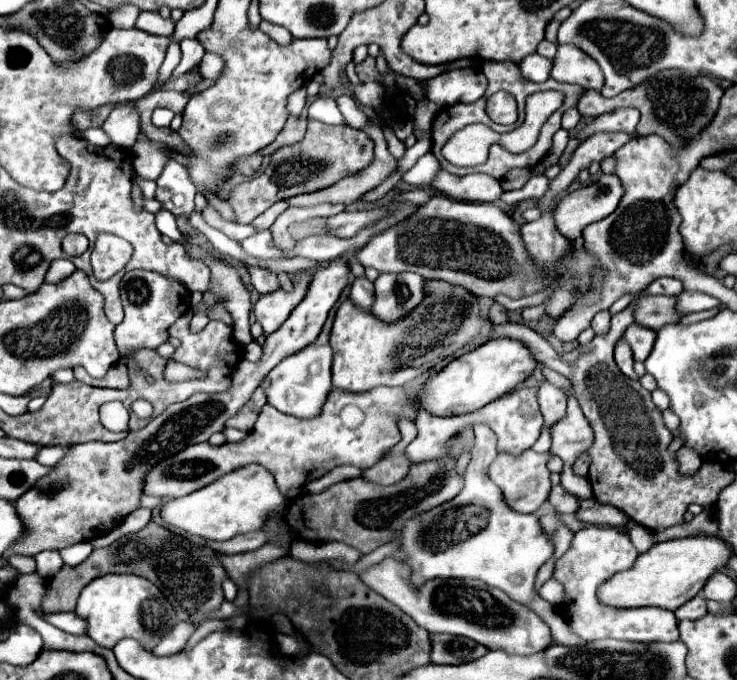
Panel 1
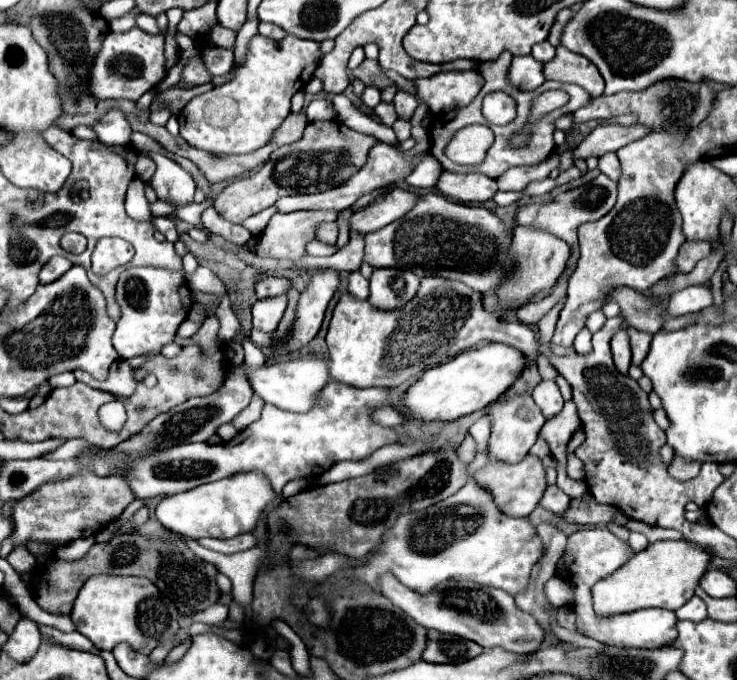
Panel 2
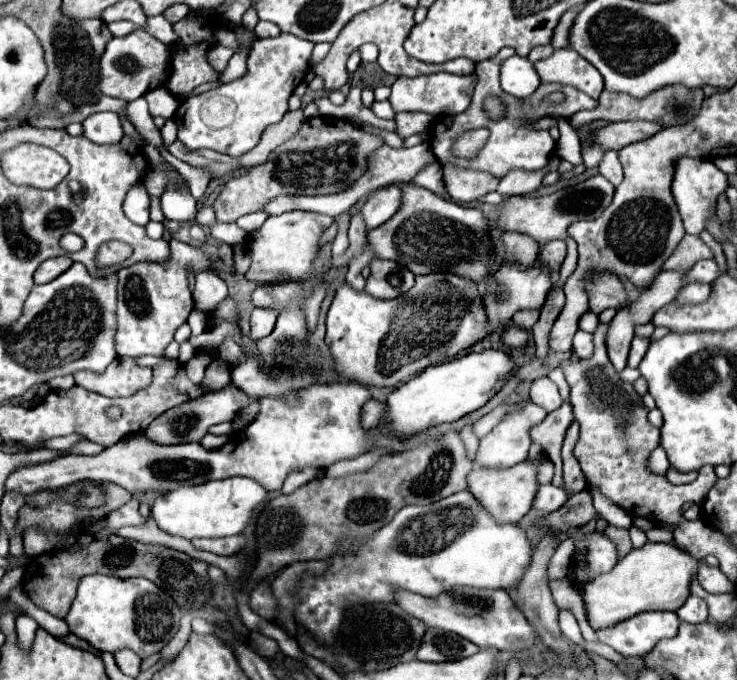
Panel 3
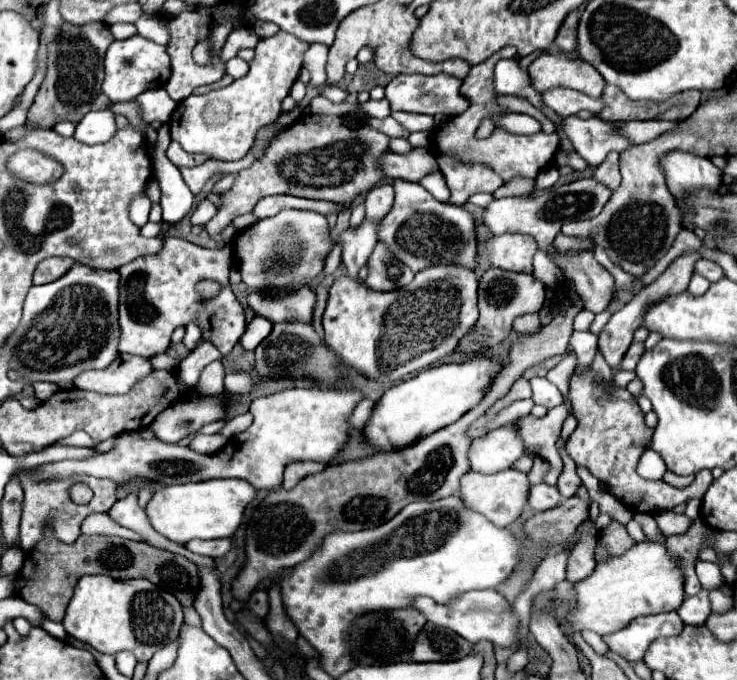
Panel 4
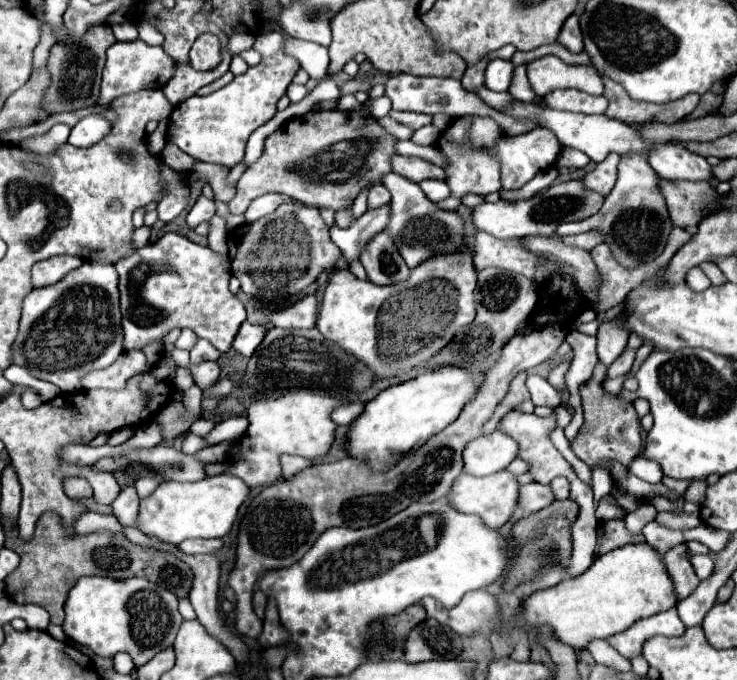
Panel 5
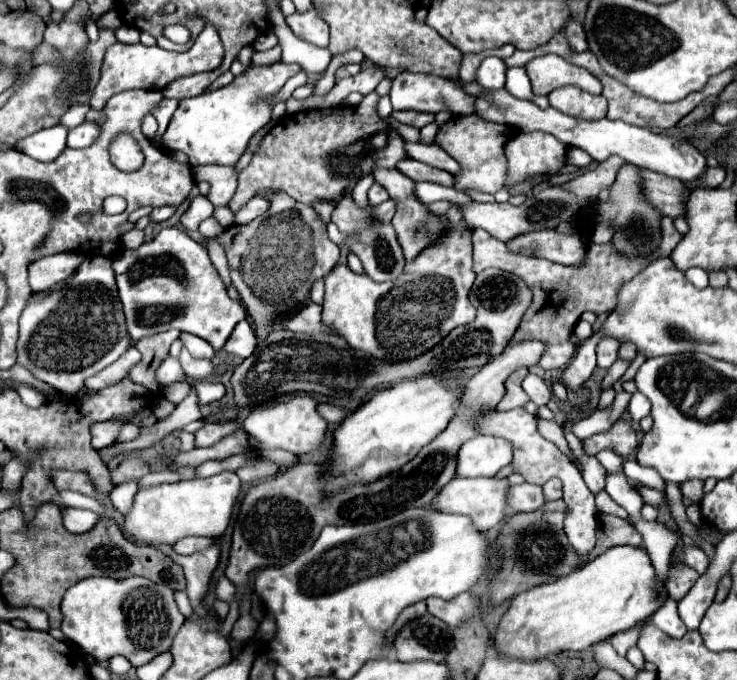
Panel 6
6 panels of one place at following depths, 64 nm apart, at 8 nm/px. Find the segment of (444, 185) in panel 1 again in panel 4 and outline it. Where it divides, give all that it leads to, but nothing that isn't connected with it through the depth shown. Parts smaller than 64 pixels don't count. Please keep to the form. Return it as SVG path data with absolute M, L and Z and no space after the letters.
M438 158L438 166L452 192L450 202L456 206L466 204L472 194L494 192L498 186L502 186L502 178L492 174L488 166L468 166L462 162L452 162L450 158Z

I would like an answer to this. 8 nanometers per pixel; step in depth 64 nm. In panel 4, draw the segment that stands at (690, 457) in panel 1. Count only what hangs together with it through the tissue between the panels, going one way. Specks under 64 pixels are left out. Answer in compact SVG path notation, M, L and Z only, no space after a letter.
M666 472L664 474L664 482L668 482L670 486L688 486L690 482L694 480L694 476L690 474L690 476L678 476L678 474L670 474L670 472Z

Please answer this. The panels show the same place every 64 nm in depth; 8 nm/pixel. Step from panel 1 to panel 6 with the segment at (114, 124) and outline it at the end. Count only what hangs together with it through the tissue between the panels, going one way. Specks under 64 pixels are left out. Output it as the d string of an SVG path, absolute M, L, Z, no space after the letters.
M82 122L80 126L68 132L68 146L70 148L88 148L100 134L100 126L96 122Z

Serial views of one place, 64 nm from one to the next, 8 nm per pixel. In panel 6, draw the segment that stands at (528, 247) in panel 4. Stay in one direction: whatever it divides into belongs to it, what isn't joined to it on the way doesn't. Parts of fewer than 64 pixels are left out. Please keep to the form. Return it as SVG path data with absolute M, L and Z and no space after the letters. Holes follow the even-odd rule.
M662 218L662 242L660 248L656 248L650 256L644 258L624 258L622 254L618 254L614 250L612 244L596 244L588 248L586 254L586 266L582 268L568 268L568 266L560 266L543 258L533 256L524 256L524 254L516 254L512 250L508 250L506 246L502 246L502 242L492 237L488 232L481 228L474 229L472 232L473 245L473 270L478 274L484 268L500 268L506 272L512 272L520 278L524 278L524 282L528 282L530 290L534 292L534 304L530 308L530 312L522 318L518 332L514 334L512 342L520 342L524 338L540 338L544 342L548 342L548 350L544 352L544 358L540 358L538 366L544 370L552 370L552 368L566 368L574 356L576 346L570 342L574 324L578 322L580 314L590 310L590 312L610 312L616 308L618 302L618 290L622 288L624 282L632 280L636 274L640 274L654 258L666 258L672 254L672 250L676 248L676 244L682 240L682 234L674 228L672 218ZM536 312L546 312L548 316L546 320L538 322L536 330L532 328L532 318Z

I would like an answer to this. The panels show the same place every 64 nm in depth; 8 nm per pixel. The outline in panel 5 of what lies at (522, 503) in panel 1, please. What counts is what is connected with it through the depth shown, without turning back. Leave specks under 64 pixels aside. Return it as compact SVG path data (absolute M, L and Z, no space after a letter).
M500 470L496 474L490 474L490 476L472 476L472 474L460 474L460 478L456 478L448 498L452 502L452 506L456 506L456 510L460 512L466 512L466 514L478 514L480 518L484 518L484 522L492 528L500 528L504 526L516 506L518 506L518 480L512 472L508 470Z

